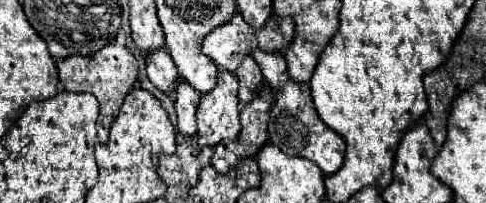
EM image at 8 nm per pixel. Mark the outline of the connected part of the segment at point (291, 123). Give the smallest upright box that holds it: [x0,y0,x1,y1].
[252,50,346,174]

